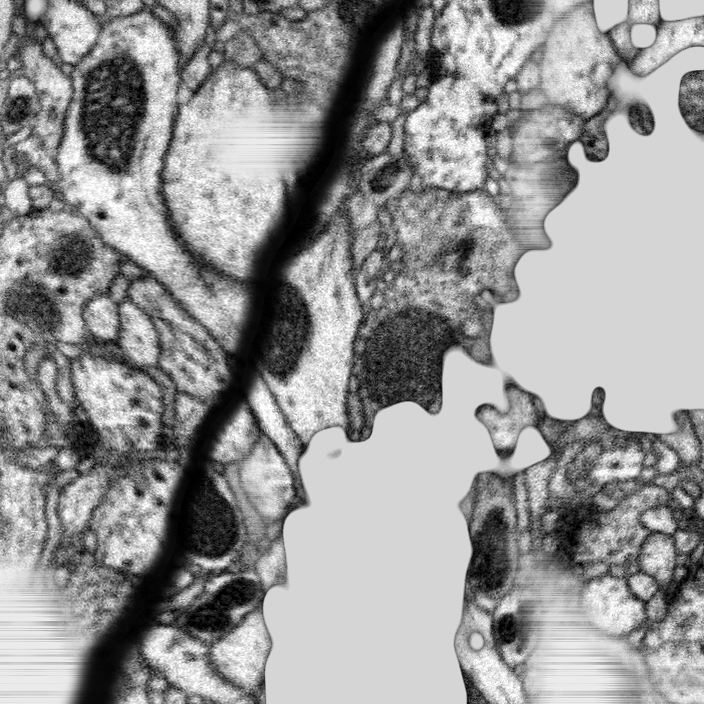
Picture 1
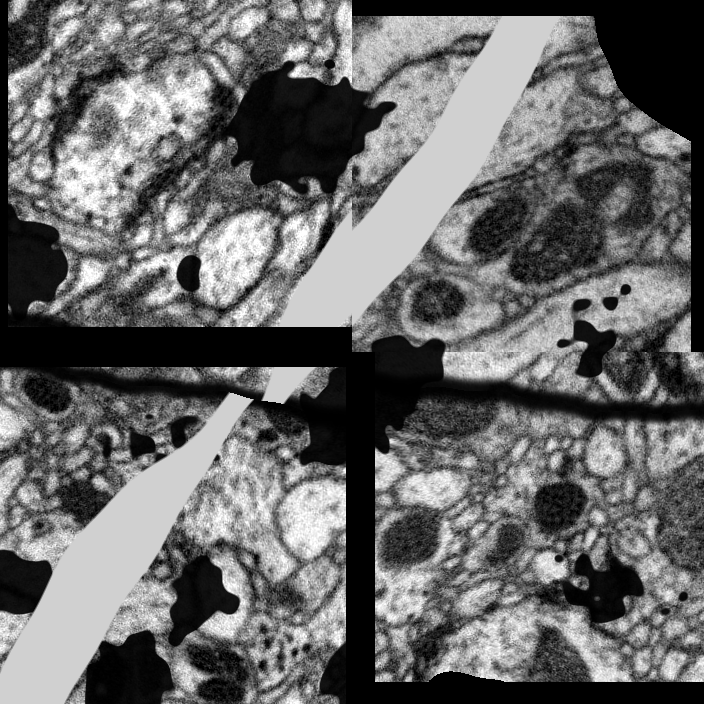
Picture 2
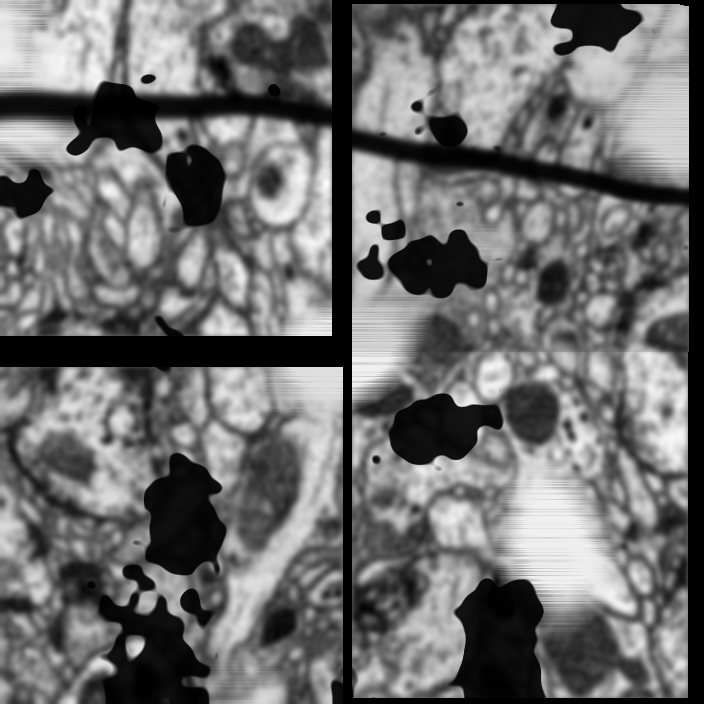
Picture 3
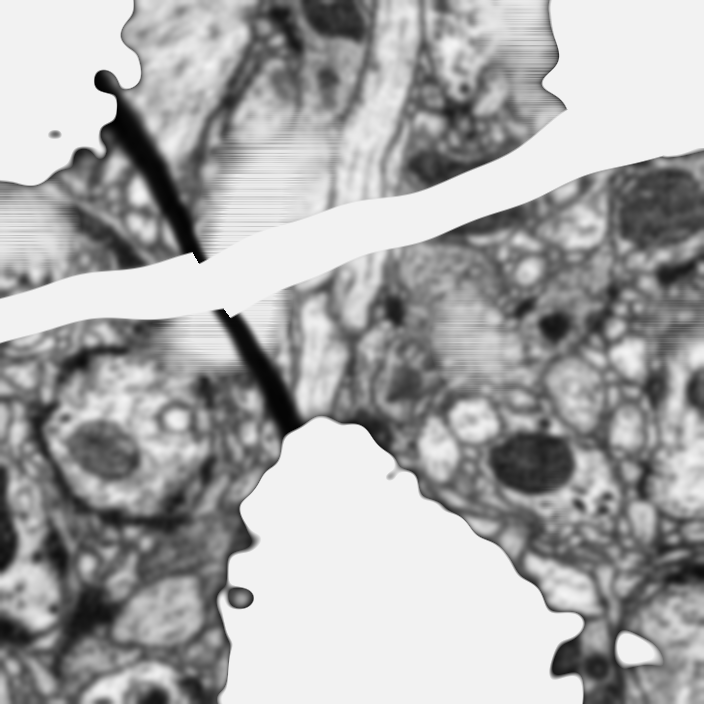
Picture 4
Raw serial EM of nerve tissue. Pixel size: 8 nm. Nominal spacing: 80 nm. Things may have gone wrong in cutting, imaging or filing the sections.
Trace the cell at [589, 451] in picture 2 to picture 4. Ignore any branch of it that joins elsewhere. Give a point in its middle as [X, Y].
[531, 270]

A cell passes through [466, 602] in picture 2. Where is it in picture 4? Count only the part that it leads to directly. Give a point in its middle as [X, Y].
[625, 434]

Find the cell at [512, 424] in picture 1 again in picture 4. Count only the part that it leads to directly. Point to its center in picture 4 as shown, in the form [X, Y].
[473, 421]

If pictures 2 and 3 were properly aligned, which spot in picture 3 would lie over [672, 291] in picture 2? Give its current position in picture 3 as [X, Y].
[411, 83]

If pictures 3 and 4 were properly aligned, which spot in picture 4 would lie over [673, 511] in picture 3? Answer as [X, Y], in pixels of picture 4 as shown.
[677, 542]

